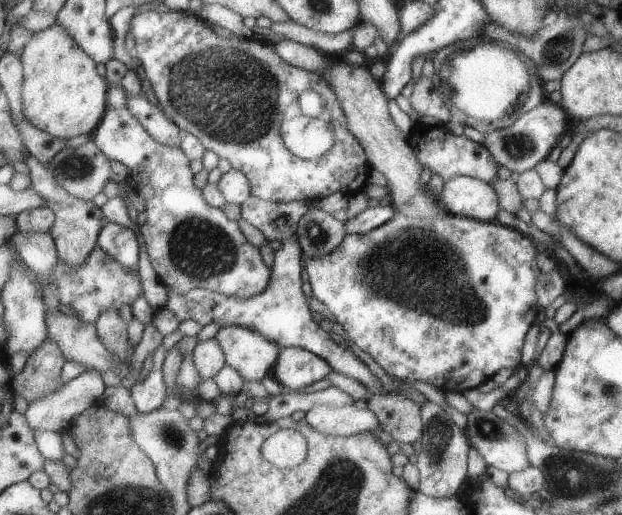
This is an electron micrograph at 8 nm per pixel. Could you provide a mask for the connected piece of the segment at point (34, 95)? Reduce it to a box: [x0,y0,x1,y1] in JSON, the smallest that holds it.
[19,24,107,141]

